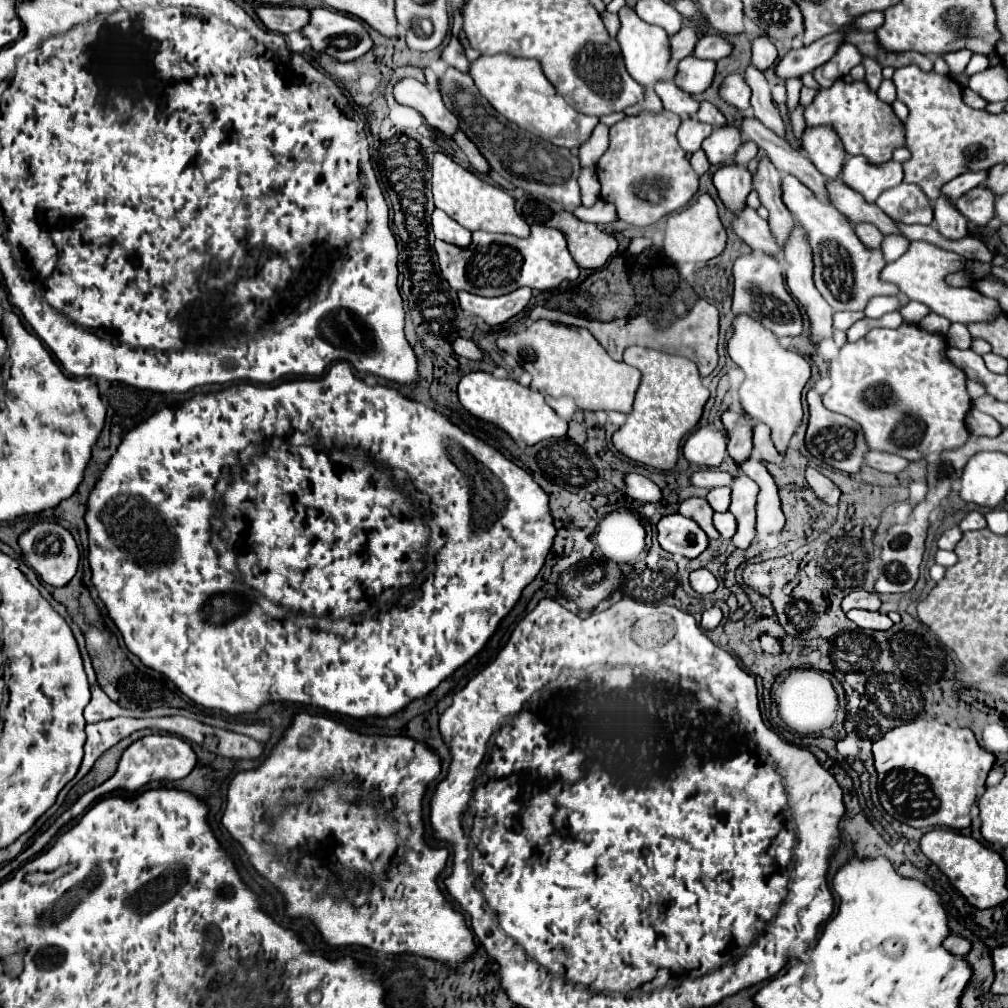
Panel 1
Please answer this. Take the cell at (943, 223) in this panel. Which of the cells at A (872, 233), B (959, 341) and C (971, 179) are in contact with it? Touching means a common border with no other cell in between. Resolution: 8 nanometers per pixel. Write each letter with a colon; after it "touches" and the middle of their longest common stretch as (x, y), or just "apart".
A: apart
B: apart
C: touches (946, 198)

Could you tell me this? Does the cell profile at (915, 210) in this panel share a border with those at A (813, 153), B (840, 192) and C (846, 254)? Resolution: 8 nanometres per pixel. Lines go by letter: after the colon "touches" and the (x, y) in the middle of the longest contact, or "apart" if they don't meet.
A: apart
B: touches (884, 213)
C: apart

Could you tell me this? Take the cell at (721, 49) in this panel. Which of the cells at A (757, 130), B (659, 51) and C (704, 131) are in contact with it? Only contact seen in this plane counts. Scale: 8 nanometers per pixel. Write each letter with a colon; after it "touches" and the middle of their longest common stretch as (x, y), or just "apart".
A: apart
B: apart
C: apart

